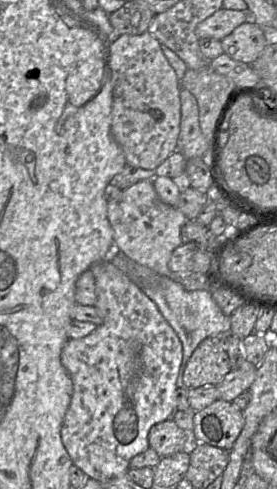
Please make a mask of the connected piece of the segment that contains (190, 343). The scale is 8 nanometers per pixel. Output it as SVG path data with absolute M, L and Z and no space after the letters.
M156 275L154 283L141 290L157 305L159 311L176 332L182 343L183 358L177 376L177 388L185 388L183 373L196 347L207 337L224 337L230 333L230 316L224 314L212 298L210 290L186 290L165 275Z

